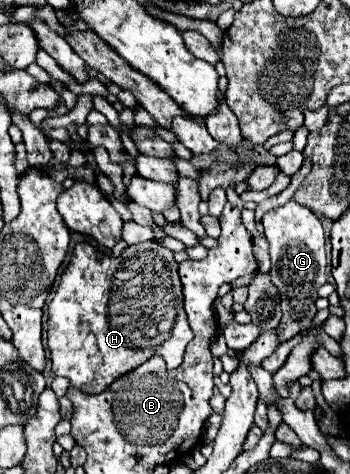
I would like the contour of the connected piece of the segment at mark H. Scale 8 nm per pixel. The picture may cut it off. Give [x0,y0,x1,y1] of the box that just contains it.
[47,240,193,394]

